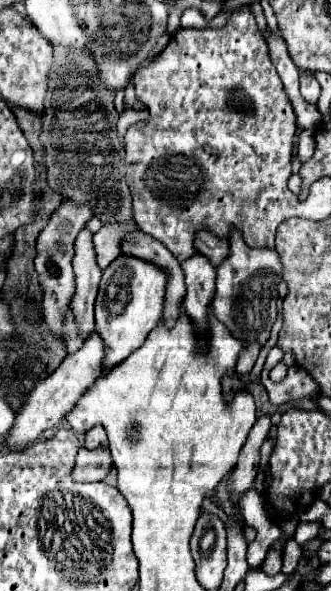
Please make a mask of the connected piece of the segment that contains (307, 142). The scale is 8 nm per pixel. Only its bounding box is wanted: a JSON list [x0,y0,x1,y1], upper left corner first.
[297,129,315,163]

